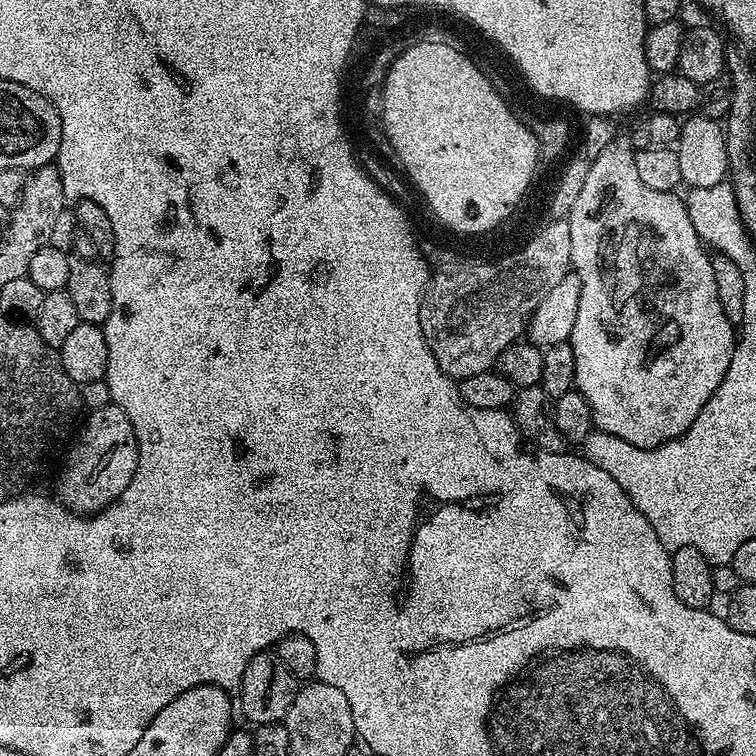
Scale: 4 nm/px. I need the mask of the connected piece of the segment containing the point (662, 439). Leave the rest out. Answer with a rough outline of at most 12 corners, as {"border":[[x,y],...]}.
{"border":[[627,147],[570,226],[592,423],[689,435],[737,329],[676,192]]}

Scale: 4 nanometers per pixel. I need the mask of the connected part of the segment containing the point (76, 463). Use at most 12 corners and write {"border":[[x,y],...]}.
{"border":[[117,404],[88,412],[58,496],[77,514],[109,508],[138,466]]}

